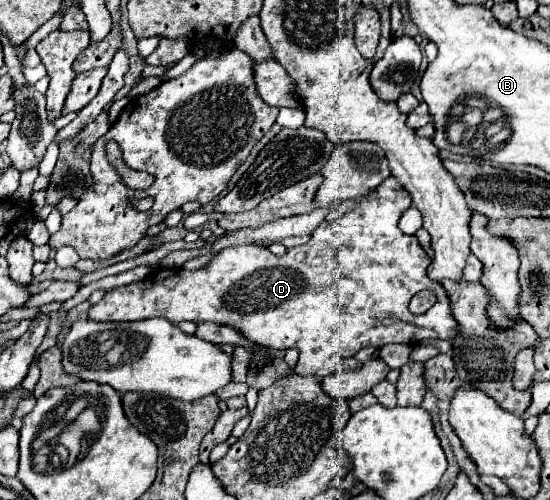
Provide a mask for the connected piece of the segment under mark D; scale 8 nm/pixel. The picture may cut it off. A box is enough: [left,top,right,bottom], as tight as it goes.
[89,176,457,378]

